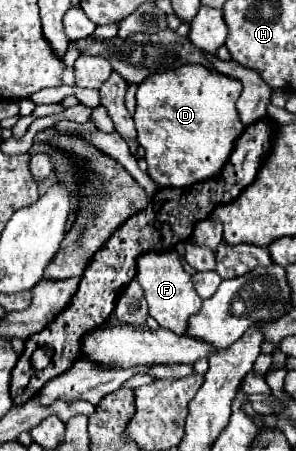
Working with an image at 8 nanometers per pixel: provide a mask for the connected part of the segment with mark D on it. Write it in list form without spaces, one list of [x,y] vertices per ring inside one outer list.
[[[184,64],[178,70],[150,74],[144,78],[144,82],[138,86],[136,92],[138,104],[134,112],[134,122],[136,122],[138,142],[146,150],[144,160],[148,162],[148,174],[156,184],[190,186],[194,182],[214,178],[222,170],[226,158],[230,158],[230,150],[234,148],[234,142],[240,138],[244,130],[236,110],[236,100],[240,92],[242,92],[242,84],[236,78],[226,78],[224,74],[204,68],[202,64]]]

